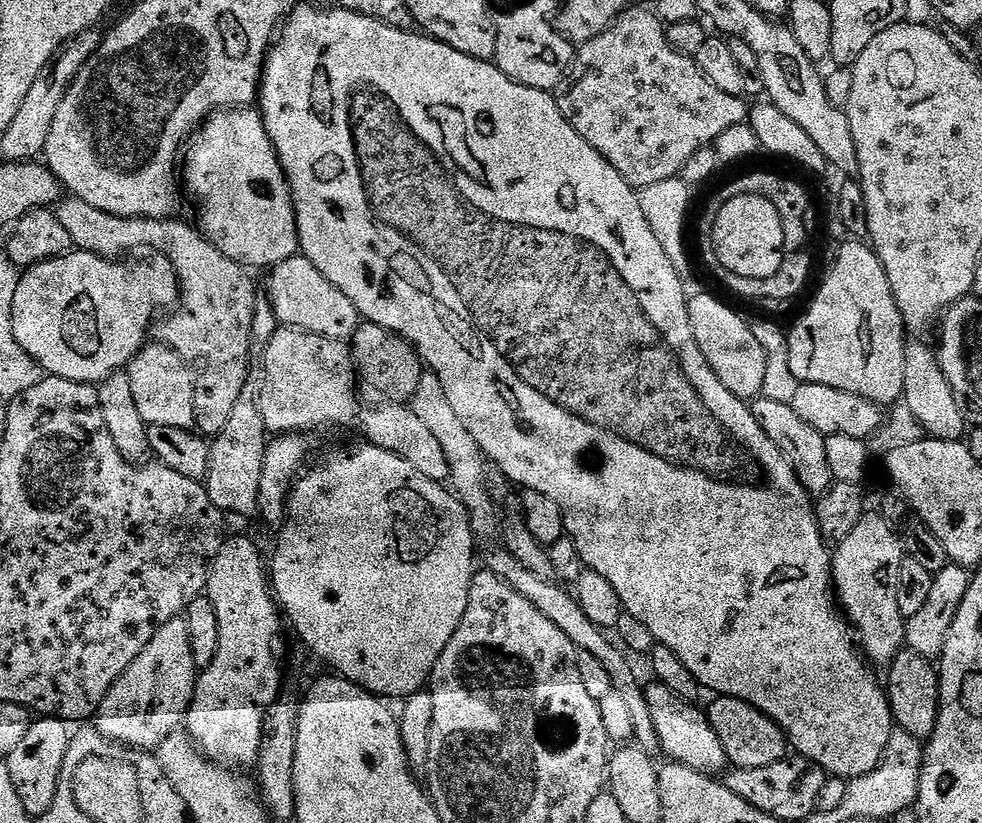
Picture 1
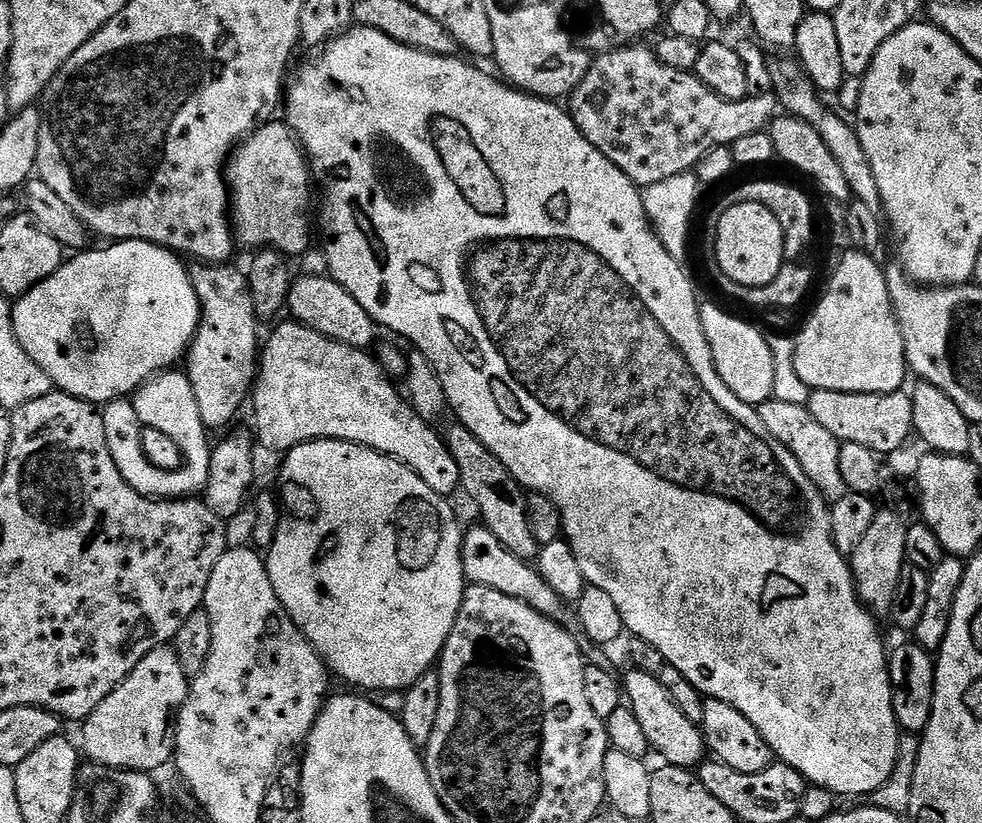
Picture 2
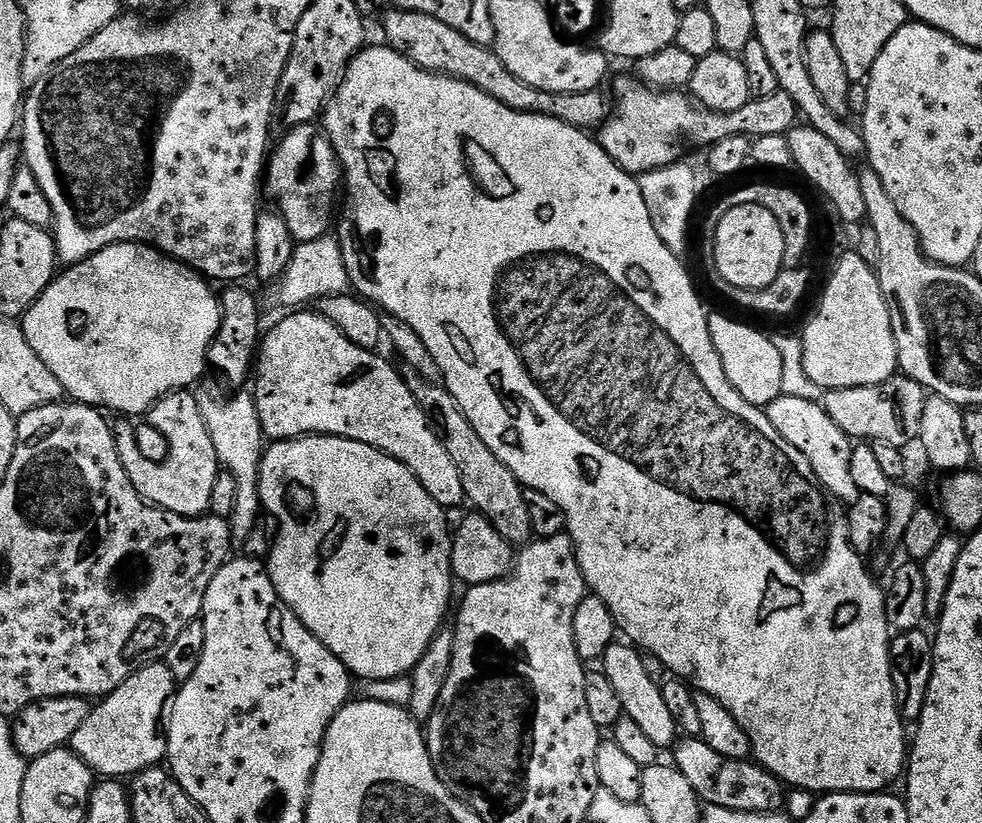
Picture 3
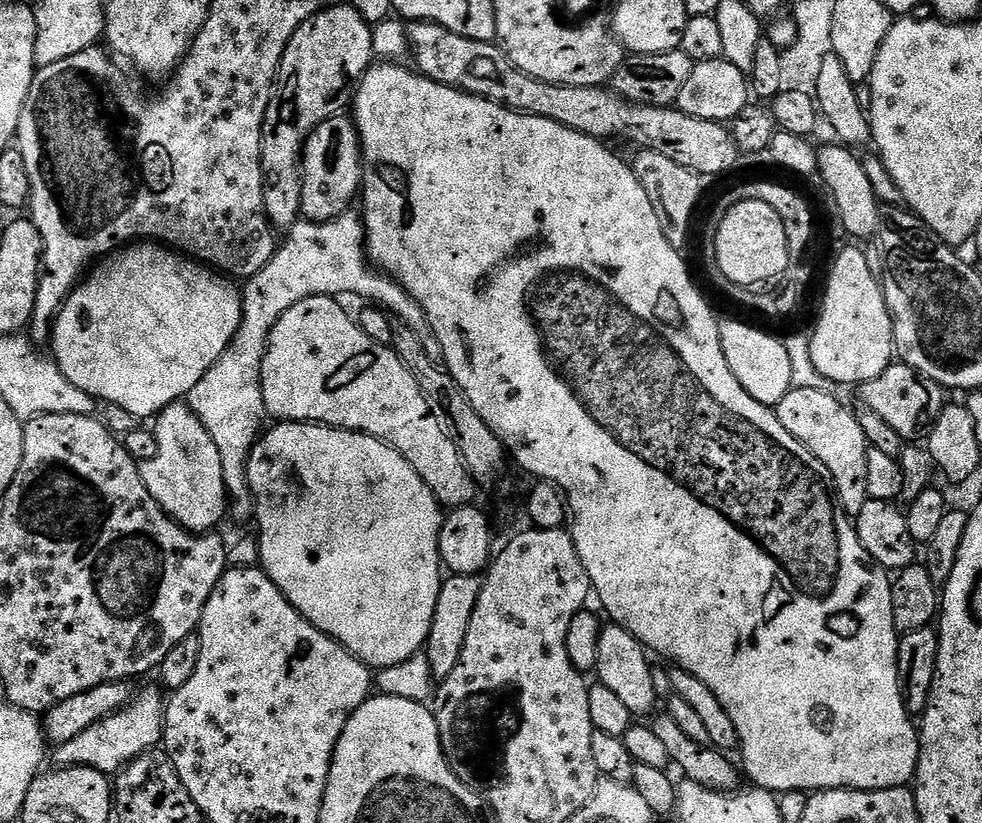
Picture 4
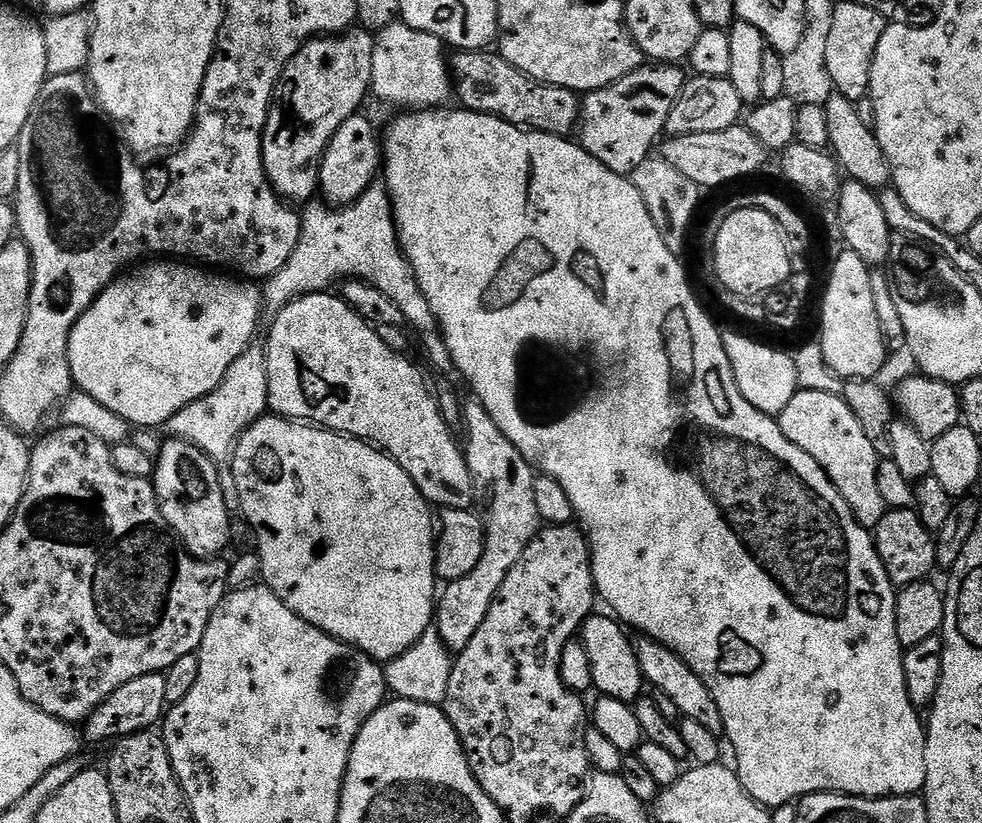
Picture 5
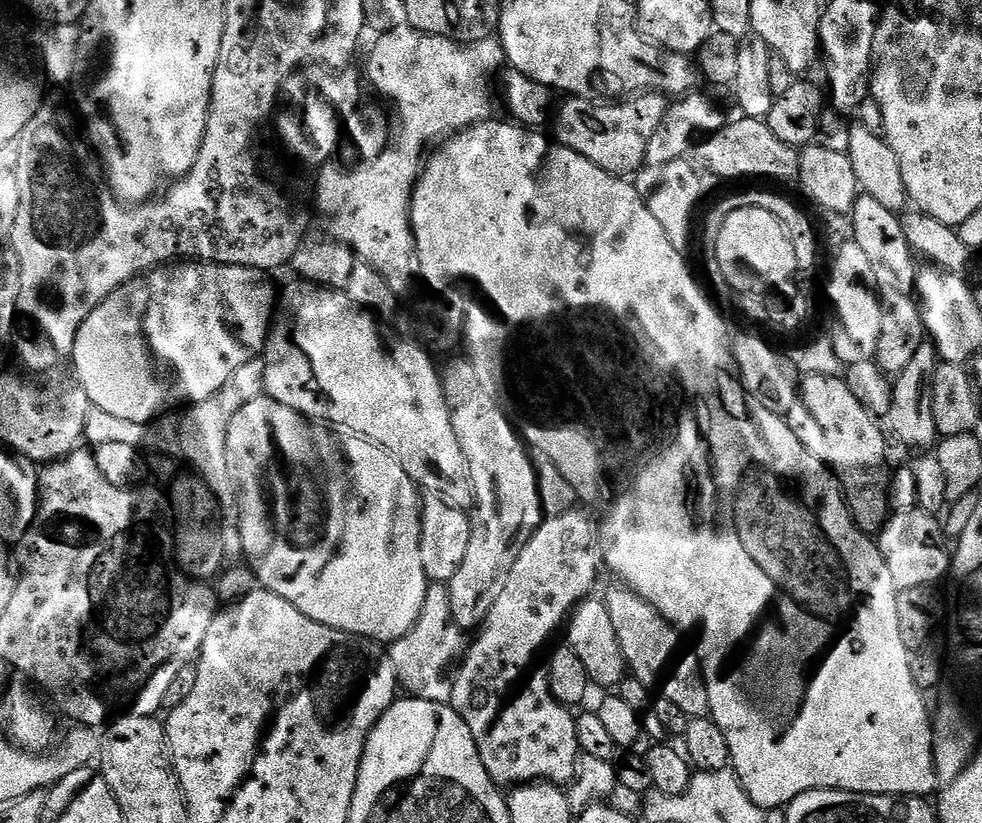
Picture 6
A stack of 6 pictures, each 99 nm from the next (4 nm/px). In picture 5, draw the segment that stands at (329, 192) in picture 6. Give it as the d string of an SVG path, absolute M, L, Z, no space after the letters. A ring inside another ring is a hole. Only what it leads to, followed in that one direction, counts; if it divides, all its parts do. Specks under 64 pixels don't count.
M397 22L386 26L375 33L374 66L372 67L373 97L394 104L398 110L435 110L449 103L454 96L454 77L450 71L450 60L446 53L446 46L434 34L426 34L422 30L414 30L409 24ZM373 183L352 204L331 208L323 199L313 198L303 205L300 237L298 246L294 246L294 254L290 254L282 270L263 281L263 311L269 314L280 312L290 301L331 289L335 280L340 282L345 278L364 280L386 294L405 314L407 323L424 338L429 362L440 372L453 371L452 355L434 310L430 310L430 302L426 302L426 294L422 294L422 286L418 286L418 278L414 278L414 270L404 257L392 217L392 200L383 183Z

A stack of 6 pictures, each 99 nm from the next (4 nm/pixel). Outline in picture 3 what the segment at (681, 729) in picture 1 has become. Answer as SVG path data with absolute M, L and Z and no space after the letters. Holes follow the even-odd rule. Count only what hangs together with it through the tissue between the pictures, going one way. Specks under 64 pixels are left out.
M617 642L610 646L610 650L606 650L602 671L606 678L610 678L614 691L618 693L624 715L634 718L636 725L650 737L654 746L662 750L671 749L677 743L678 729L670 709L666 707L666 698L662 698L660 685L650 678L650 674L646 674L644 656L631 643Z

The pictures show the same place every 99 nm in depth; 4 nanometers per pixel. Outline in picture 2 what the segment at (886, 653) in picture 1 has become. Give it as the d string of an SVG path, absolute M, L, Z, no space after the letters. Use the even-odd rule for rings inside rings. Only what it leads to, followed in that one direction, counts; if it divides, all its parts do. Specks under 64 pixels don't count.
M896 510L886 511L890 512L877 511L874 522L870 522L870 530L866 530L866 538L858 542L850 557L856 593L860 595L860 601L876 614L891 613L894 590L898 590L898 574L902 574L906 563L906 520Z

